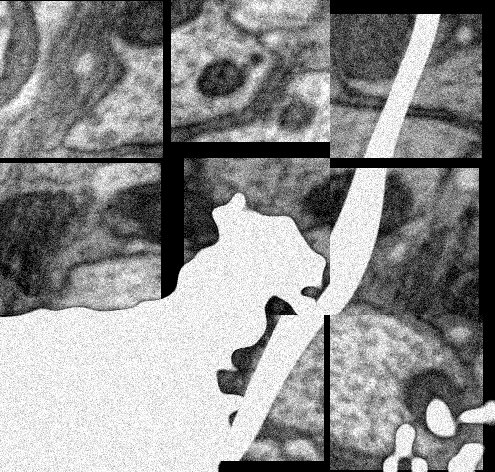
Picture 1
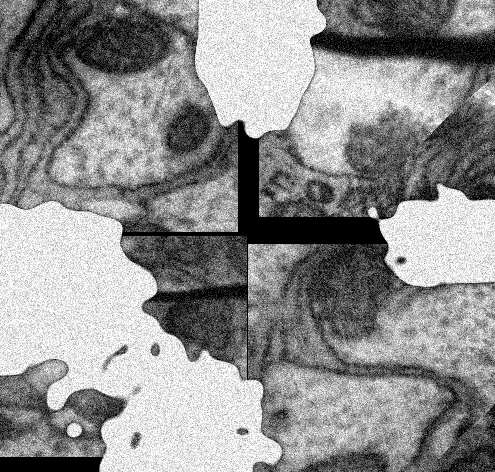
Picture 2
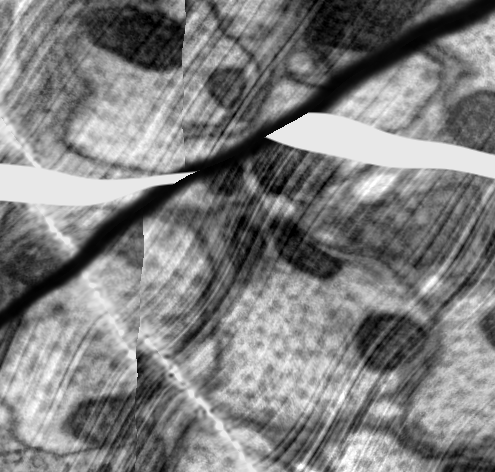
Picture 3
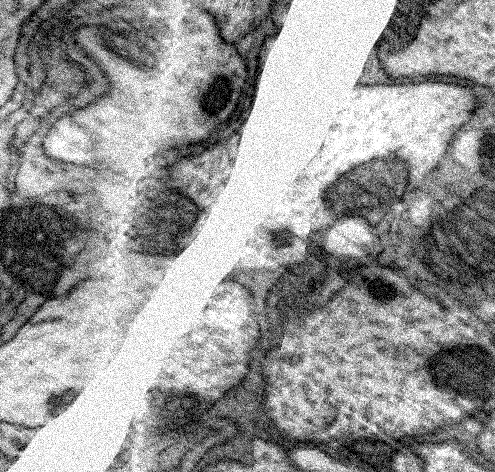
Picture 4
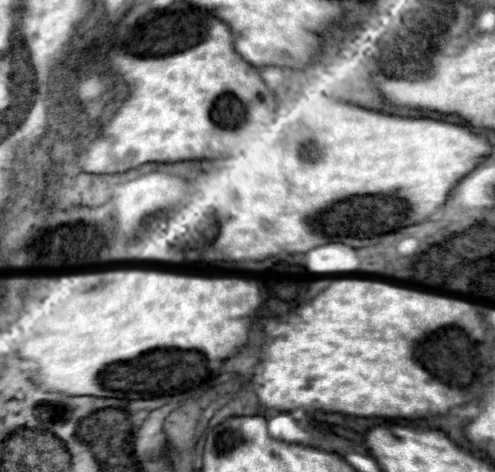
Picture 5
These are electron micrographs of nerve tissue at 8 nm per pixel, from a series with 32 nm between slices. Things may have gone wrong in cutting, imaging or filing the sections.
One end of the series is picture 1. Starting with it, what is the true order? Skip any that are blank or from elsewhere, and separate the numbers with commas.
1, 5, 2, 4, 3

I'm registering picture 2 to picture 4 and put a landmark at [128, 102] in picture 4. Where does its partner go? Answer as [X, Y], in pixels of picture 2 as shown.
[96, 111]

